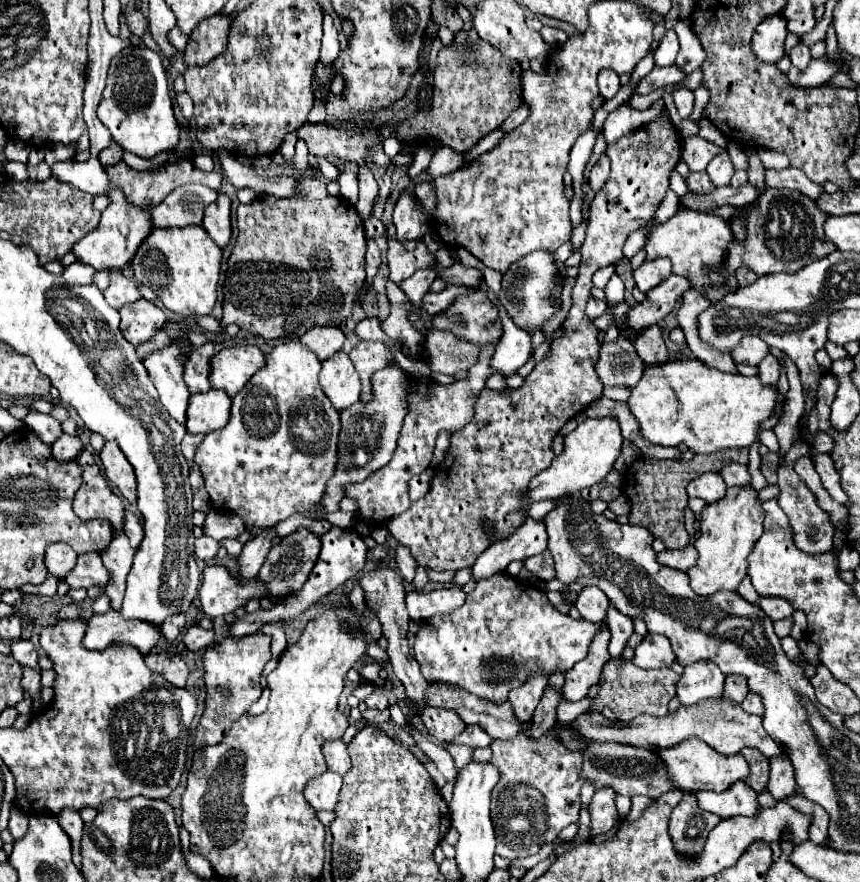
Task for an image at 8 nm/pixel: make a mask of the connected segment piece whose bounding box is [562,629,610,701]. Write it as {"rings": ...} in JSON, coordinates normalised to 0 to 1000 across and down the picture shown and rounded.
{"rings":[[[702,713],[688,727],[686,740],[681,743],[681,747],[672,749],[667,754],[667,759],[658,761],[658,772],[653,779],[653,793],[656,795],[674,795],[677,790],[684,788],[684,781],[698,772],[700,756],[709,747],[707,727],[709,727],[709,715]]]}

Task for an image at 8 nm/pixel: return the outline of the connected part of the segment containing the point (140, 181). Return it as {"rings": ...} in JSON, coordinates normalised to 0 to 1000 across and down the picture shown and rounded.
{"rings":[[[212,180],[212,183],[205,183],[205,185],[188,187],[184,192],[170,192],[170,194],[153,192],[144,183],[137,183],[135,187],[123,187],[121,192],[123,192],[126,201],[128,201],[128,207],[142,207],[142,217],[144,217],[147,226],[156,235],[163,235],[163,237],[172,237],[172,235],[184,232],[198,217],[202,217],[205,212],[209,212],[214,207],[233,207],[233,210],[240,210],[240,212],[247,212],[247,214],[253,214],[256,207],[258,207],[256,196],[251,196],[251,194],[237,196],[235,192],[228,189],[228,185],[223,180]]]}

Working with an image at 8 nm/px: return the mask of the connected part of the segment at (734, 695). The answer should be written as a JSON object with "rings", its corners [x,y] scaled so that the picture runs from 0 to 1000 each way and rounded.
{"rings":[[[847,765],[844,774],[842,774],[842,790],[851,793],[856,797],[860,797],[870,786],[870,772],[867,768],[860,765]]]}

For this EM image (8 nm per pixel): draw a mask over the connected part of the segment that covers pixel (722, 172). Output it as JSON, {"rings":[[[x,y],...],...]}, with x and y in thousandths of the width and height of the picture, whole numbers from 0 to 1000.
{"rings":[[[840,171],[823,185],[821,194],[826,198],[826,205],[830,205],[833,212],[842,212],[842,210],[849,210],[849,203],[853,198],[853,187],[851,187],[847,173]]]}

